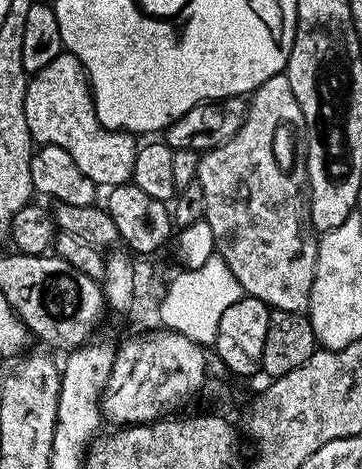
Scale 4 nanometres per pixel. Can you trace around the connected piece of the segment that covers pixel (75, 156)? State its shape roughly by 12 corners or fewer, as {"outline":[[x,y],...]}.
{"outline":[[63,53],[30,78],[34,144],[71,153],[98,188],[130,182],[138,140],[103,126]]}

